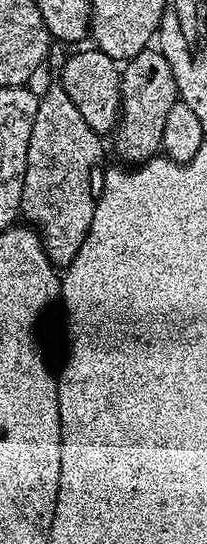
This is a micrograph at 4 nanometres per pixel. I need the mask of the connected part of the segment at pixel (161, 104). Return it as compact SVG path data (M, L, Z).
M154 46L125 61L120 75L122 106L118 114L118 126L112 133L112 139L119 158L127 160L125 162L127 165L137 166L159 155L168 110L172 110L172 106L179 103L178 87L172 74L172 66L168 66L168 58L164 58L164 54Z

